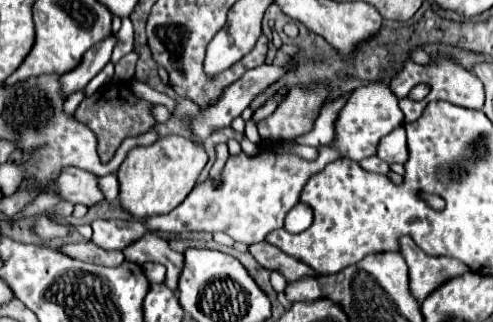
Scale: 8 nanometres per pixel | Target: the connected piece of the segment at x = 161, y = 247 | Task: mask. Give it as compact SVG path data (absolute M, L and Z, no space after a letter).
M145 233L145 237L141 237L139 241L135 241L133 245L127 245L127 249L123 249L125 259L133 261L133 263L161 263L167 267L165 273L165 285L169 289L173 289L173 293L177 293L177 279L181 273L181 267L184 265L184 255L173 251L168 241L157 237L155 233Z

